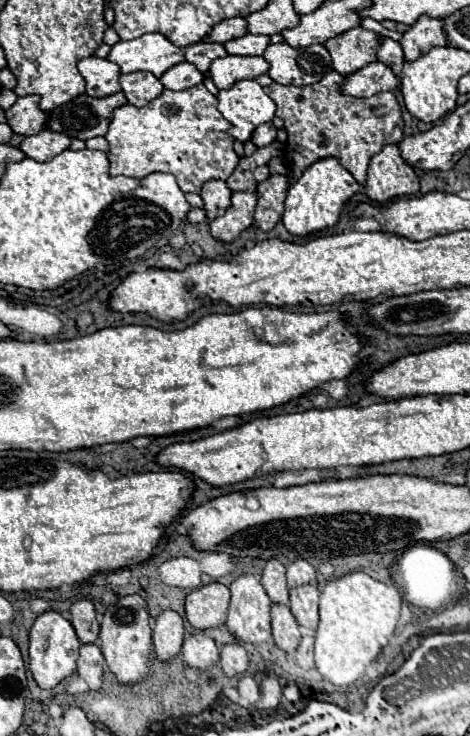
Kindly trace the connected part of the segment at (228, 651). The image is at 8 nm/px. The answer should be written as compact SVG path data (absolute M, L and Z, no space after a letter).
M224 644L220 648L220 666L228 676L240 676L248 668L248 654L242 644Z

